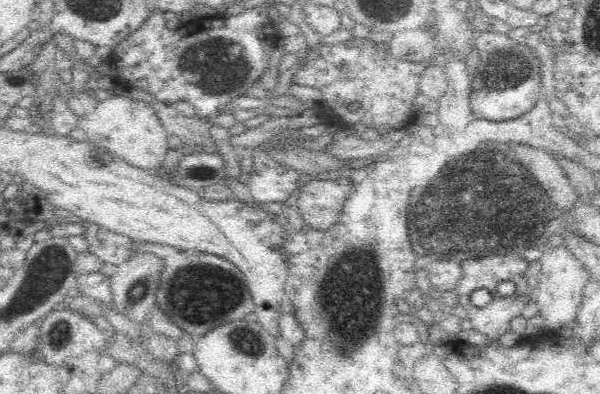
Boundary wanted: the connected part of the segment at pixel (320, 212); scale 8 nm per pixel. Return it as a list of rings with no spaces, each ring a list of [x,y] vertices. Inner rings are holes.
[[[308,173],[298,189],[297,208],[307,226],[315,230],[331,228],[354,184],[350,178],[317,180]]]

